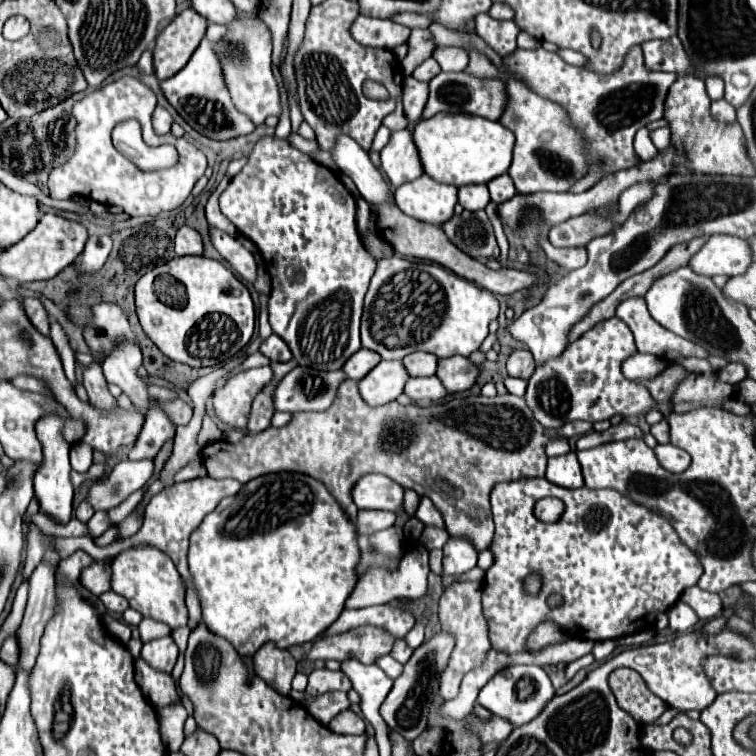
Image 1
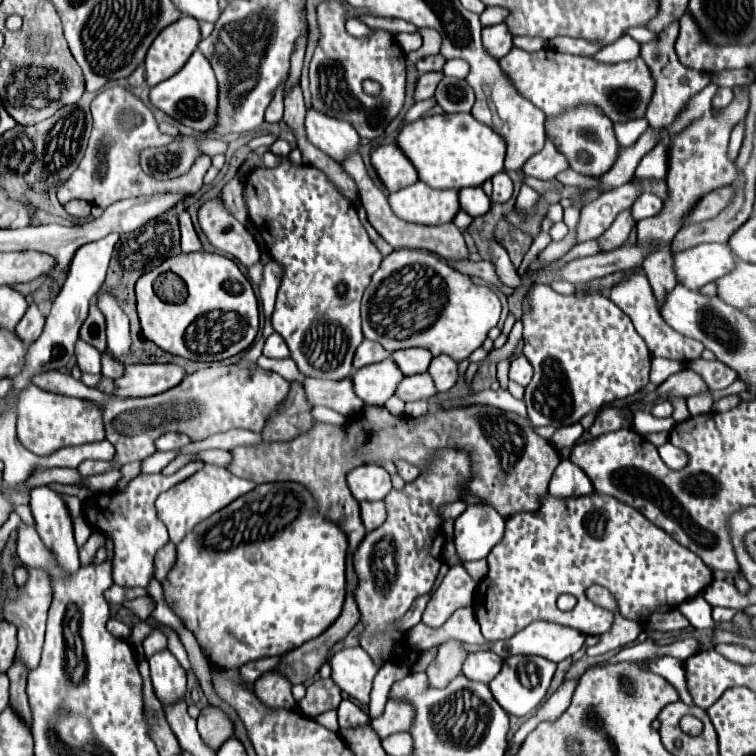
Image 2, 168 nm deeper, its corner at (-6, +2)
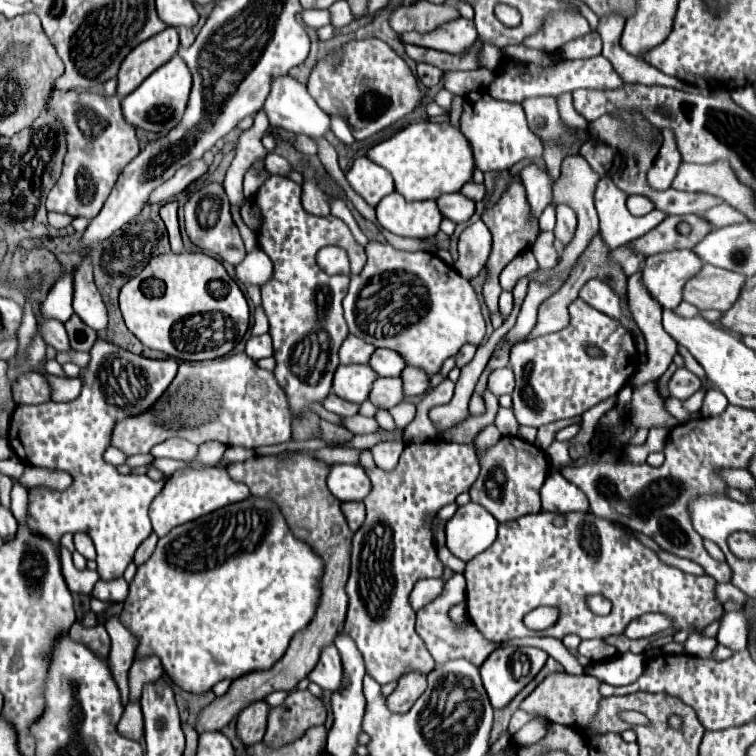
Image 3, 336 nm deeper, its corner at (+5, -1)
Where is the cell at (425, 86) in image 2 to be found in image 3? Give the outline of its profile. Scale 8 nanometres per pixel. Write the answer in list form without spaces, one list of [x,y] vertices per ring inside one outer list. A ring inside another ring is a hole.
[[[418,64],[418,72],[416,74],[418,74],[418,80],[426,88],[436,86],[440,82],[440,78],[442,78],[442,70],[436,68],[436,66],[432,66],[432,64]]]

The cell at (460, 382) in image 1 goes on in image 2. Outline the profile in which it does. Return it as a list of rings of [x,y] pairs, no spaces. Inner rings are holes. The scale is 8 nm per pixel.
[[[447,355],[433,357],[427,373],[433,377],[437,391],[449,391],[459,377],[457,375],[457,363],[451,361],[451,357],[447,357]]]

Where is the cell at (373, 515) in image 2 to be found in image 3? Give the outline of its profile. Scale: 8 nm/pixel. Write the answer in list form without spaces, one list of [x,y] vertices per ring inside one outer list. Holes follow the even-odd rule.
[[[342,502],[342,512],[348,520],[348,526],[352,532],[356,532],[364,524],[364,504],[362,502]]]

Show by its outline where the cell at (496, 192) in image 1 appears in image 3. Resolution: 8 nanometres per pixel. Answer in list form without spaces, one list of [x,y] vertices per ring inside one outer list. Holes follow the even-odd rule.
[[[468,182],[468,184],[464,184],[462,186],[462,190],[460,190],[464,196],[468,196],[470,200],[474,200],[474,202],[480,202],[480,200],[484,200],[484,196],[486,196],[486,186],[484,184],[476,184],[476,182]]]

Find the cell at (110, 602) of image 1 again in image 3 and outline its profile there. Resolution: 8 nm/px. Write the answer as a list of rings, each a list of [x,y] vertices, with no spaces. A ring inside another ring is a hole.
[[[124,578],[114,579],[114,582],[98,580],[94,586],[94,598],[101,601],[124,602],[129,593],[129,584]]]

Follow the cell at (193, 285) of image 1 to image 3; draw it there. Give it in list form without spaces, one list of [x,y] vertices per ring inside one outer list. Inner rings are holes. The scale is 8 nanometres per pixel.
[[[184,252],[184,254],[160,254],[150,260],[150,264],[132,280],[128,280],[120,290],[120,310],[128,330],[148,348],[160,350],[176,360],[214,360],[226,356],[246,334],[250,312],[248,302],[238,288],[238,284],[226,274],[224,266],[206,254]],[[148,280],[162,280],[164,292],[162,296],[150,296],[146,292]]]

